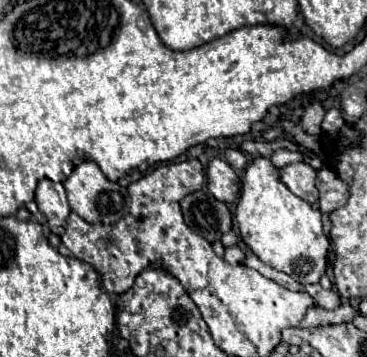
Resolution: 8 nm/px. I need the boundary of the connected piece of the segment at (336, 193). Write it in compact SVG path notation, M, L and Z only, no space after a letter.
M319 169L315 185L319 189L319 211L321 213L331 213L343 207L349 199L347 185L331 169Z

